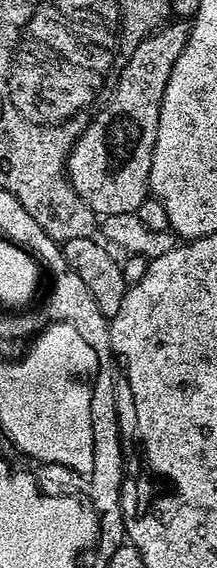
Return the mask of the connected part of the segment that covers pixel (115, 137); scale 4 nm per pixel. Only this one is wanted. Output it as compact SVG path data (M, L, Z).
M173 22L146 35L140 45L130 50L127 56L129 64L120 68L121 76L117 79L113 96L86 125L85 132L74 141L73 148L68 148L69 184L98 217L136 213L150 194L151 153L155 149L163 93L171 69L189 40L190 24Z

